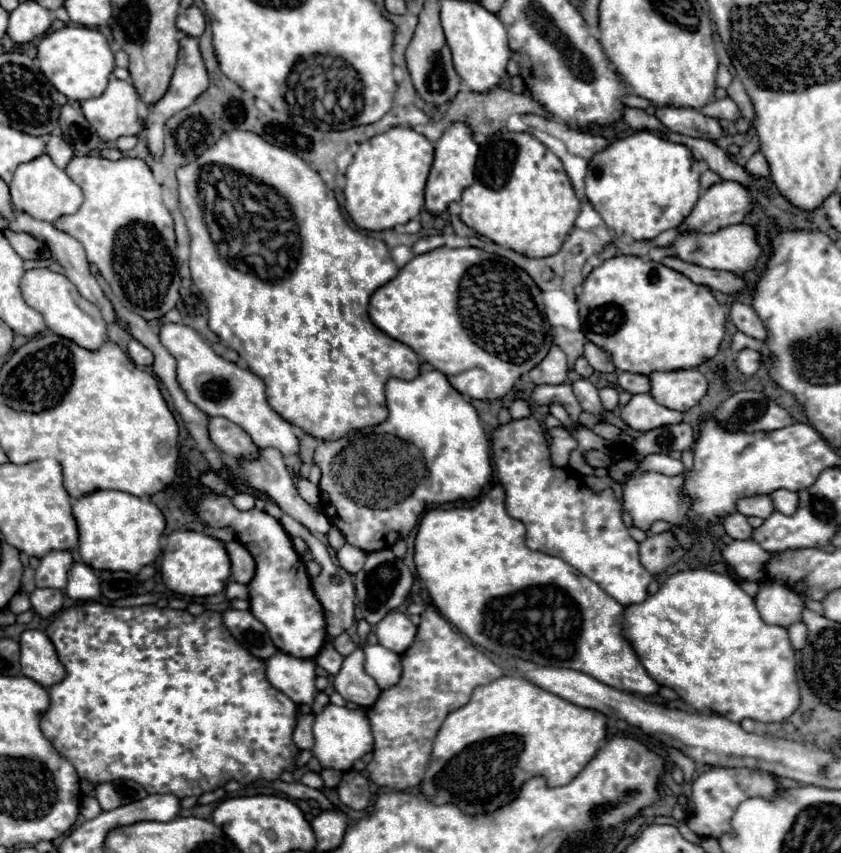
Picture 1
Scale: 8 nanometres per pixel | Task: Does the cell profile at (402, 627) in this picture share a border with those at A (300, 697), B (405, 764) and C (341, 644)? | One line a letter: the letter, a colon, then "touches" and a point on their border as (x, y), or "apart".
A: apart
B: touches (412, 642)
C: apart

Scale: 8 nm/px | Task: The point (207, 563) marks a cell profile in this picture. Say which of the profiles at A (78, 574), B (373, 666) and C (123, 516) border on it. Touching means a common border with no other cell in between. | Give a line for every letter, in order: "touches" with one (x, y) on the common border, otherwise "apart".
A: apart
B: apart
C: touches (161, 546)

